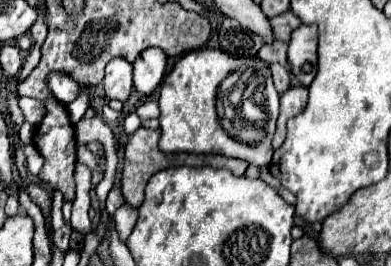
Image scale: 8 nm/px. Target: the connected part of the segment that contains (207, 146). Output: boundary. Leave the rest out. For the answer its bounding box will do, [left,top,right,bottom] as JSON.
[159,49,279,167]

